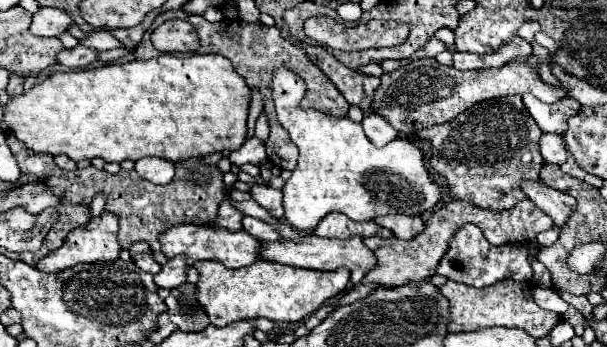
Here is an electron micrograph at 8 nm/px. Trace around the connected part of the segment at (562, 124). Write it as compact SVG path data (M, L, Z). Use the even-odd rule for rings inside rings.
M524 94L522 100L542 132L562 134L568 128L568 118L580 110L580 104L572 98L562 98L554 104L544 104L536 100L532 94Z

